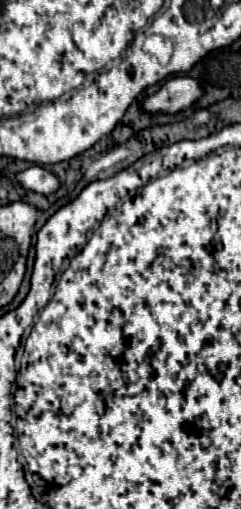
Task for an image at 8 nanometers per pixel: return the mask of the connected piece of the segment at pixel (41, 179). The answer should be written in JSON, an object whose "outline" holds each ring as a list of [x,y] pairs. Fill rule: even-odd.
{"outline":[[[32,165],[26,171],[20,171],[18,173],[18,183],[28,191],[44,193],[44,195],[56,193],[58,187],[60,187],[58,175],[40,167],[40,165]]]}

